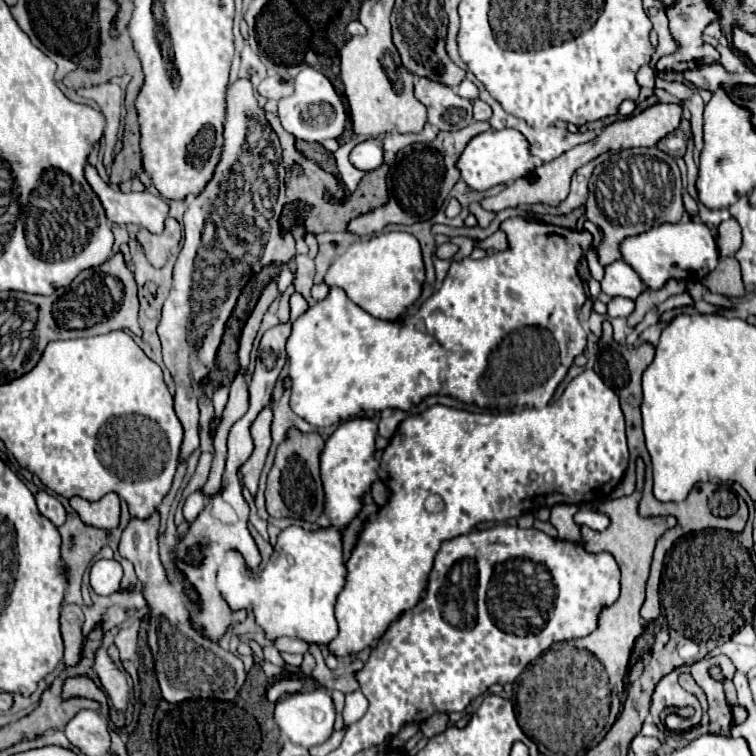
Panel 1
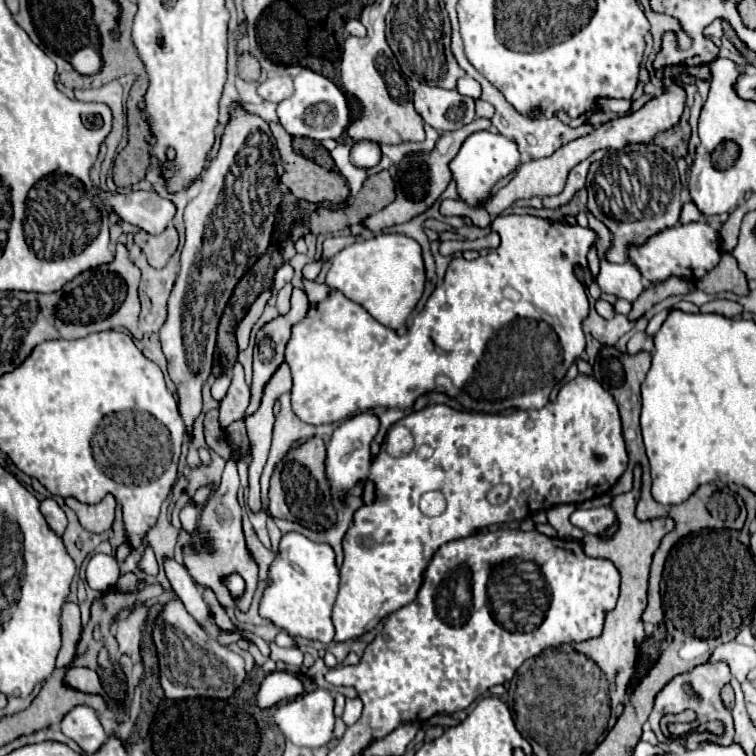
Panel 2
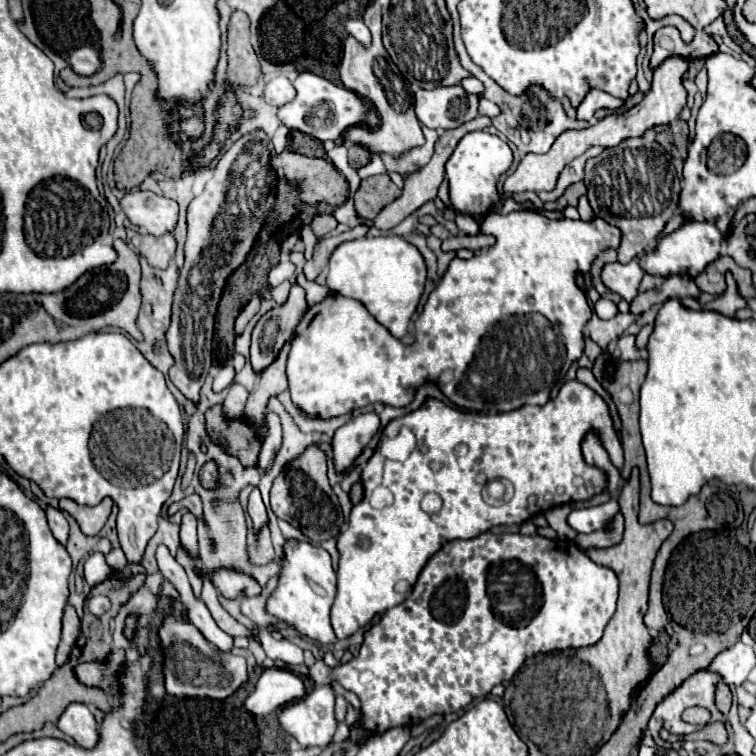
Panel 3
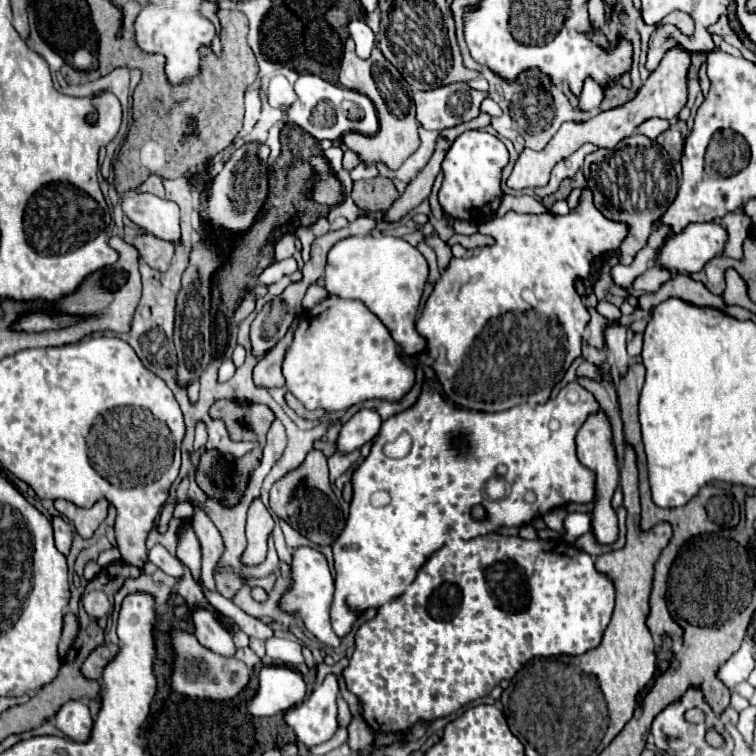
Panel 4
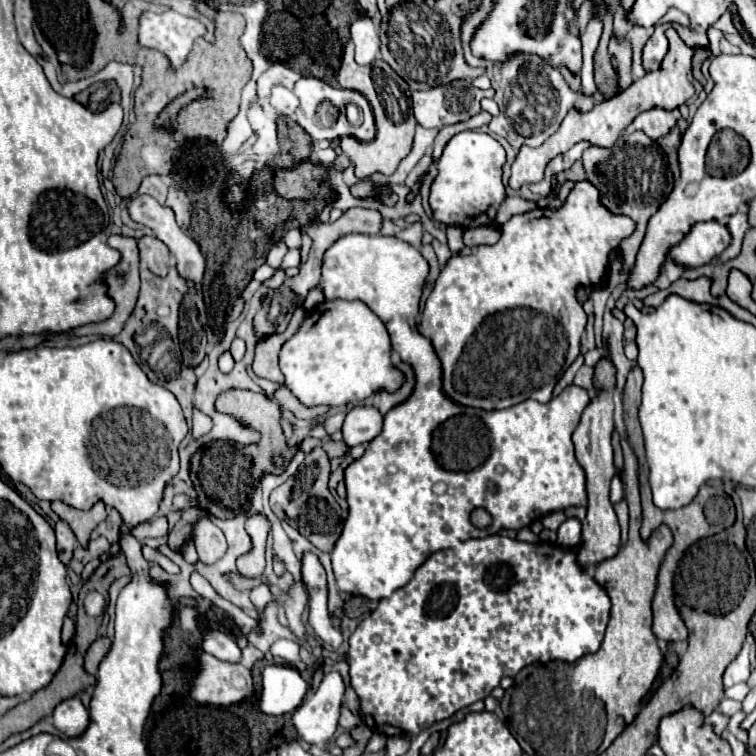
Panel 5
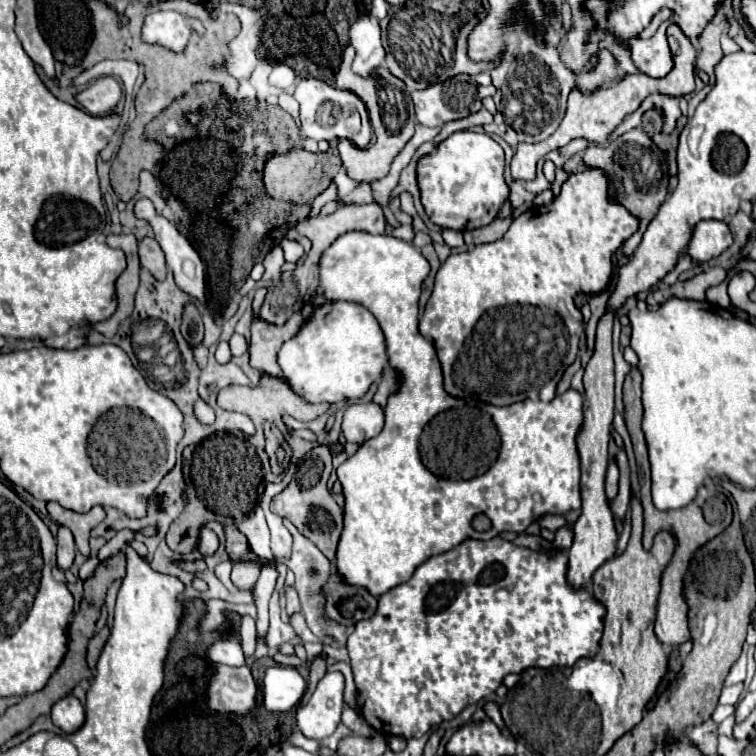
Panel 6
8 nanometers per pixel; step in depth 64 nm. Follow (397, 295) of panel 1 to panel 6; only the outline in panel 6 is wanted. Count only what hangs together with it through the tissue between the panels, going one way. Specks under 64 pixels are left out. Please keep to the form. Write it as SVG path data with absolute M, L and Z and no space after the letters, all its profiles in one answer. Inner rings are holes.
M346 232L324 250L320 258L320 284L324 296L330 302L344 300L360 304L374 314L384 332L388 366L400 374L400 384L388 396L384 408L386 426L378 436L362 442L360 448L336 470L344 494L344 530L334 564L348 584L362 586L374 596L406 582L424 560L448 552L468 538L490 540L500 532L520 534L530 526L530 522L536 522L544 514L566 514L580 508L580 458L576 452L576 432L580 432L582 424L582 396L572 388L556 396L552 402L524 400L510 406L486 404L484 410L492 414L502 440L500 454L488 470L478 470L476 458L462 462L456 460L454 478L438 478L422 466L418 458L418 438L422 428L432 420L432 416L458 404L458 398L450 396L442 386L442 370L434 344L418 332L418 298L428 272L430 264L420 250L392 234ZM476 514L486 514L492 522L492 530L476 532L472 528L472 518Z

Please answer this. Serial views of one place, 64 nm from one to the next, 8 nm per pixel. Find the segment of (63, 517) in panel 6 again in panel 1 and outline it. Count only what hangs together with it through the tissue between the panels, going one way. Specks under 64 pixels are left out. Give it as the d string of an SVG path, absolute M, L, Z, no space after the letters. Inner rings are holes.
M112 492L100 498L98 502L88 502L78 496L70 498L70 506L78 512L80 520L86 526L102 528L102 530L112 530L118 526L118 516L120 516L120 498Z

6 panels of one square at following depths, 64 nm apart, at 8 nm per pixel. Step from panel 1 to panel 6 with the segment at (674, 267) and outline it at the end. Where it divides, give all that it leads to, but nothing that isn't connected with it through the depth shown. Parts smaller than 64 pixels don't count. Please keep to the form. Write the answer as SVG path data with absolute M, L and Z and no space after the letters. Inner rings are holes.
M704 220L694 228L692 242L688 244L688 254L692 260L708 262L718 258L726 248L732 246L732 232L726 222L720 220Z

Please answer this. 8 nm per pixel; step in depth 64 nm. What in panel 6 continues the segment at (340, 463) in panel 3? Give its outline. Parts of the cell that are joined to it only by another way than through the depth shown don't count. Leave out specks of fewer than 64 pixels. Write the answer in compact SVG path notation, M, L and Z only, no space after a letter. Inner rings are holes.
M360 402L348 406L342 420L342 434L348 442L362 444L364 440L376 436L384 426L382 406L376 402Z

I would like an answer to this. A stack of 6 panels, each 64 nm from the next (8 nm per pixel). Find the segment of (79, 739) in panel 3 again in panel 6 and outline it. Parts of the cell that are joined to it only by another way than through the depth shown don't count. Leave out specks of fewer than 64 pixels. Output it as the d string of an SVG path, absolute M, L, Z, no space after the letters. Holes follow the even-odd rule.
M68 694L52 706L52 722L66 734L72 734L84 724L84 706L76 696Z

